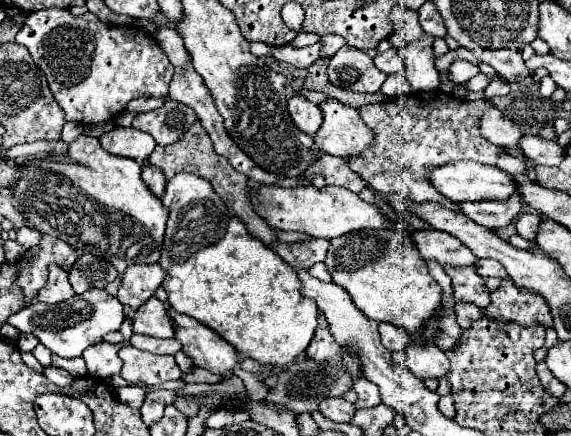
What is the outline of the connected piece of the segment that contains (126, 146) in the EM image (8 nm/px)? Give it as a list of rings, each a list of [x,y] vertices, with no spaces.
[[[122,126],[100,136],[100,144],[106,152],[114,156],[134,158],[138,162],[146,162],[156,148],[156,142],[150,134],[140,132],[136,128],[122,128]]]

